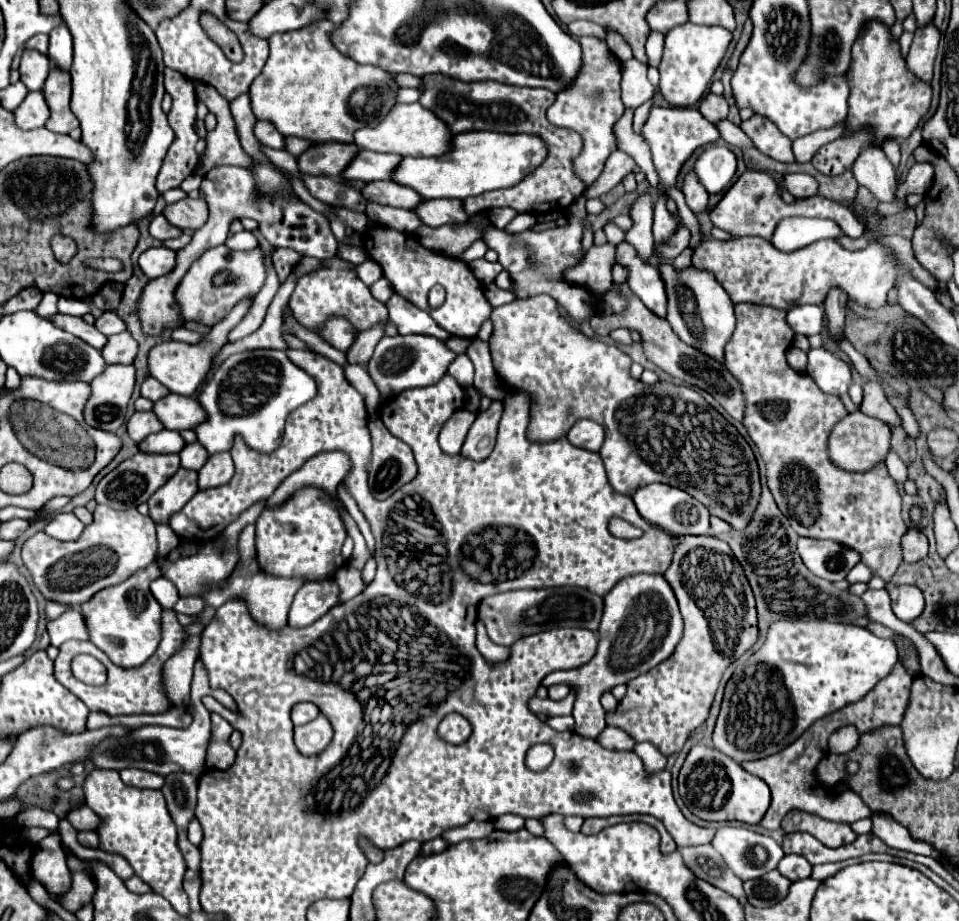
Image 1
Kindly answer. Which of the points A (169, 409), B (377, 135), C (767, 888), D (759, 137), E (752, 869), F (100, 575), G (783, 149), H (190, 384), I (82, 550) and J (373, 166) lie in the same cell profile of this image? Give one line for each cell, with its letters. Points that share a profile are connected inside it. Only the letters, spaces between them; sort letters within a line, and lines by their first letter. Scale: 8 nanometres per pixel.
A
B
C
D G
E
F I
H
J

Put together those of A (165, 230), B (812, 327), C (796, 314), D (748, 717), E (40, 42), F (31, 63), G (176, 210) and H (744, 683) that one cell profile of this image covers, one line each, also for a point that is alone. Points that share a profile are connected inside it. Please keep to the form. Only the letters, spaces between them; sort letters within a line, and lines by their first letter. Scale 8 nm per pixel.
A
B C
D H
E
F
G

